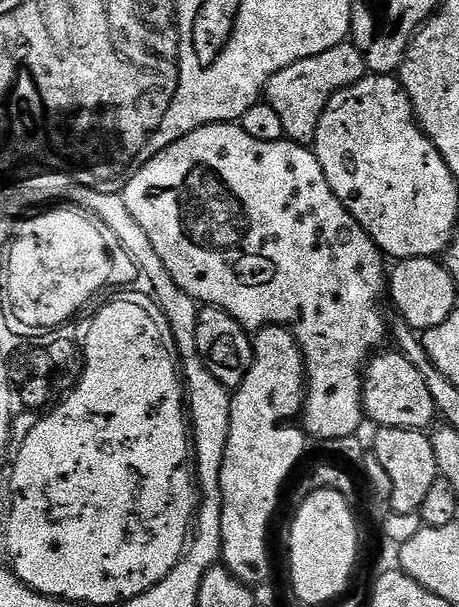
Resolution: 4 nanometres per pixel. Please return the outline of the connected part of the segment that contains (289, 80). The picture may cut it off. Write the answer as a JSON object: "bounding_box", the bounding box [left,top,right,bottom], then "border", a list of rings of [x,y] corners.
{"bounding_box":[265,40,367,147],"border":[[[346,40],[337,47],[329,47],[329,51],[321,51],[321,55],[301,59],[277,71],[277,75],[269,79],[265,101],[281,118],[284,138],[311,147],[315,143],[317,123],[321,123],[321,115],[329,99],[333,99],[337,91],[357,83],[367,72],[367,64],[363,62],[361,51],[357,51],[357,47],[350,40]]]}

